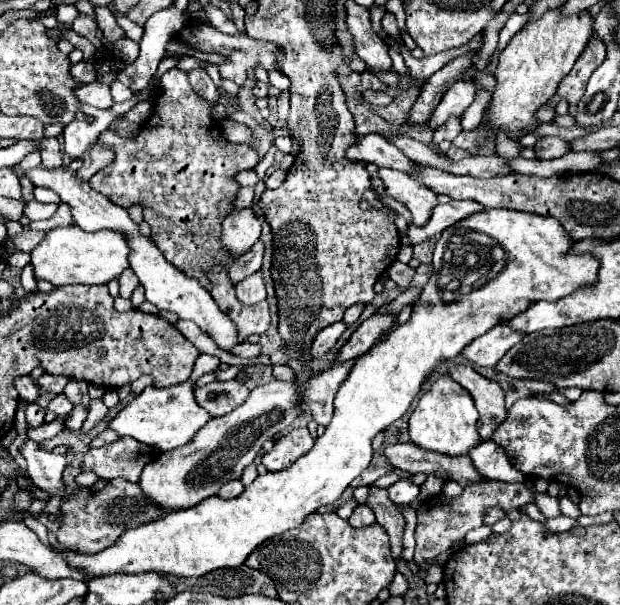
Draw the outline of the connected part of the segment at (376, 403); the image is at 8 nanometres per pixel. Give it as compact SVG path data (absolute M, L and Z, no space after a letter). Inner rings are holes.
M488 209L484 213L478 213L476 217L468 217L468 221L460 221L460 225L452 225L452 229L446 229L442 233L440 241L434 247L434 271L430 281L422 289L420 299L414 305L412 317L392 329L384 341L376 343L368 353L356 359L350 375L336 393L332 423L304 457L300 457L292 467L284 471L258 475L256 481L248 485L244 493L236 499L220 499L218 495L208 497L208 501L202 501L192 509L180 509L168 513L164 519L126 531L116 545L94 555L64 553L70 565L84 569L88 577L142 571L170 573L178 577L202 577L220 567L240 567L260 543L298 527L306 519L306 515L314 513L318 507L332 505L340 499L342 491L370 465L372 439L408 411L424 379L438 367L440 361L460 355L460 351L476 337L484 335L486 331L504 321L510 321L536 301L558 301L574 293L576 289L586 289L594 285L598 281L600 261L590 253L570 255L572 245L572 237L568 237L558 219L534 213Z

